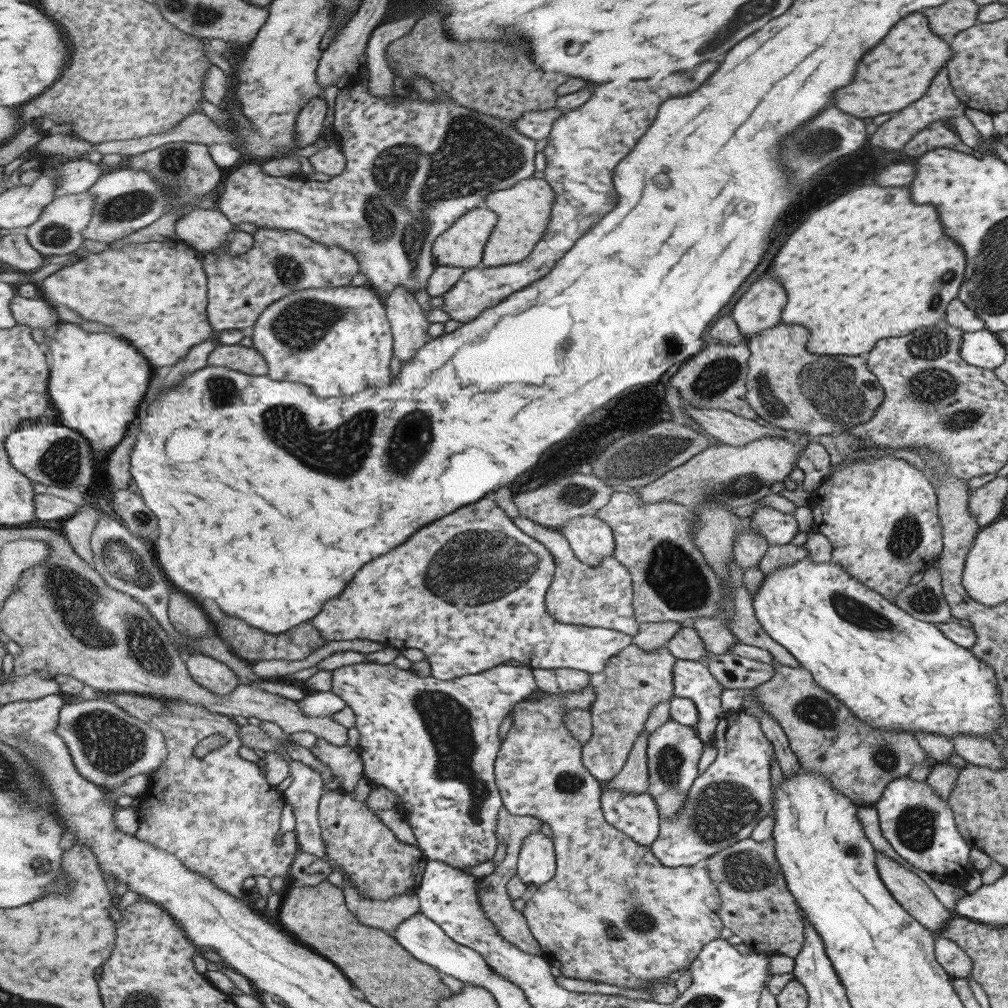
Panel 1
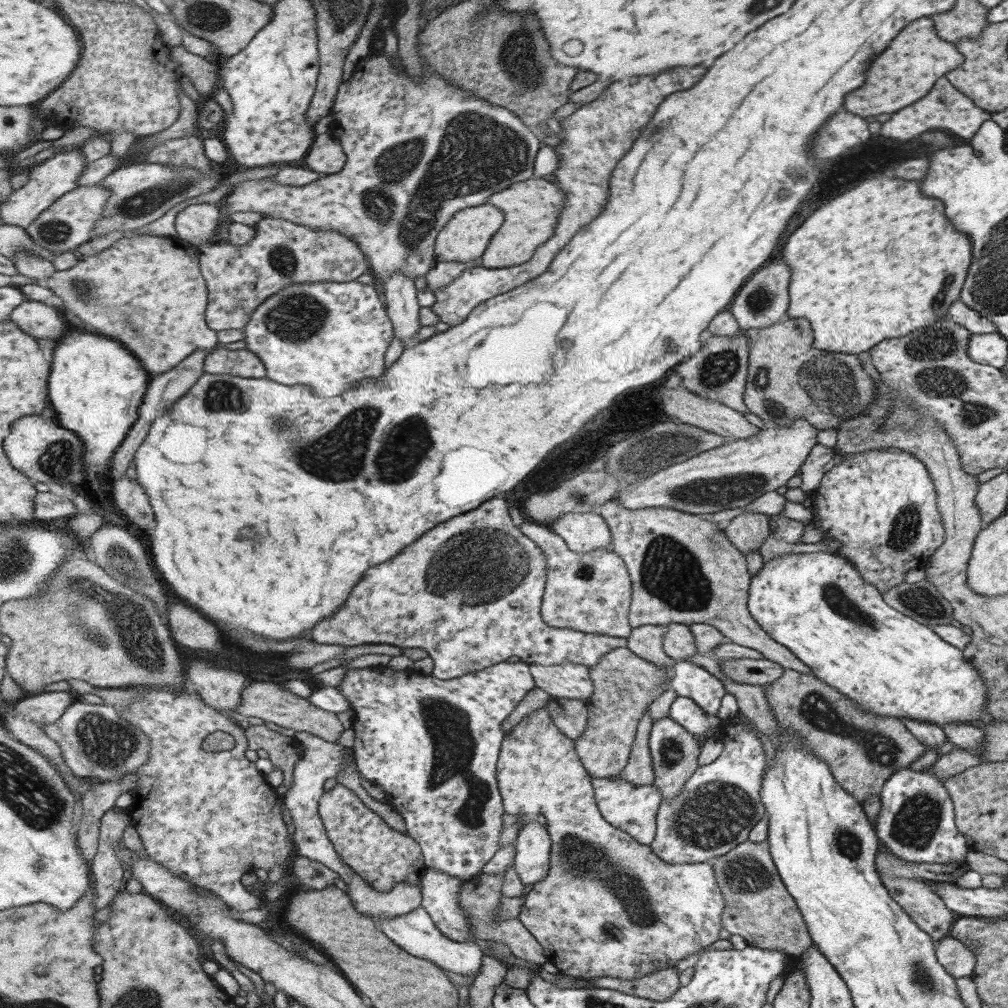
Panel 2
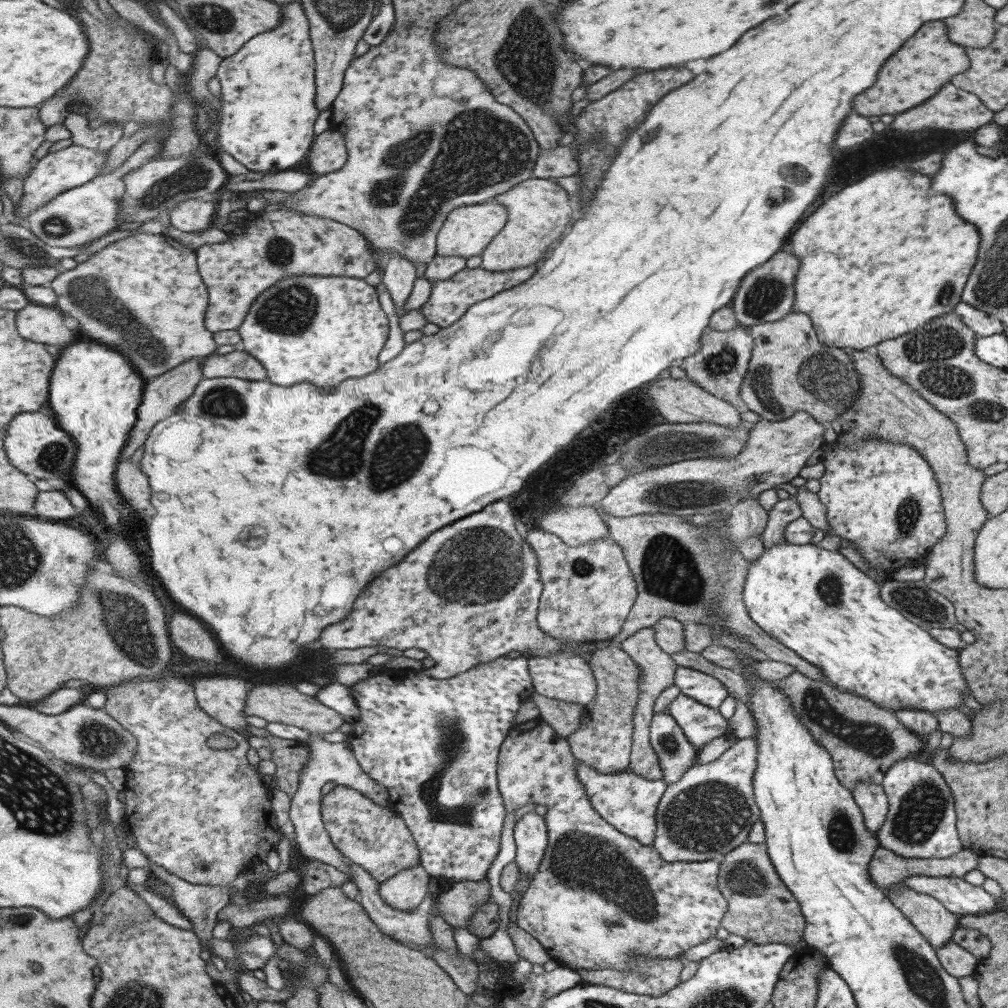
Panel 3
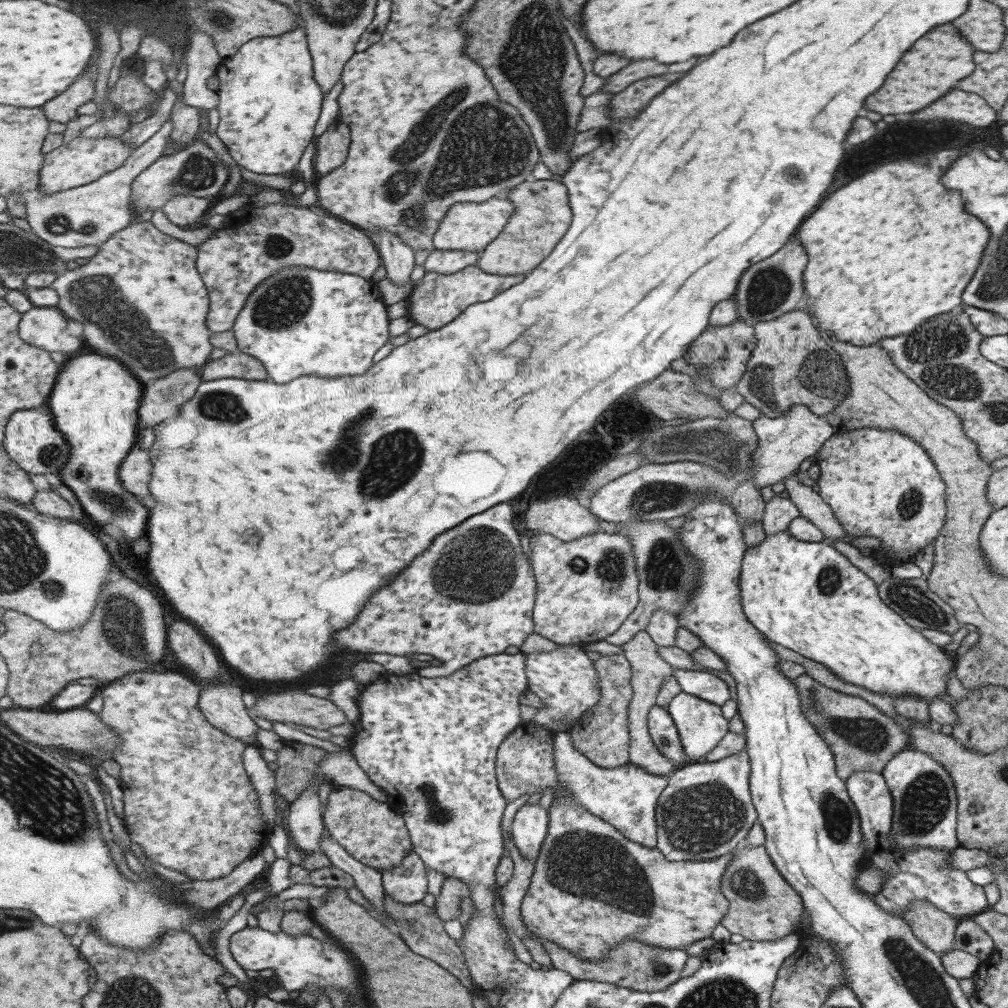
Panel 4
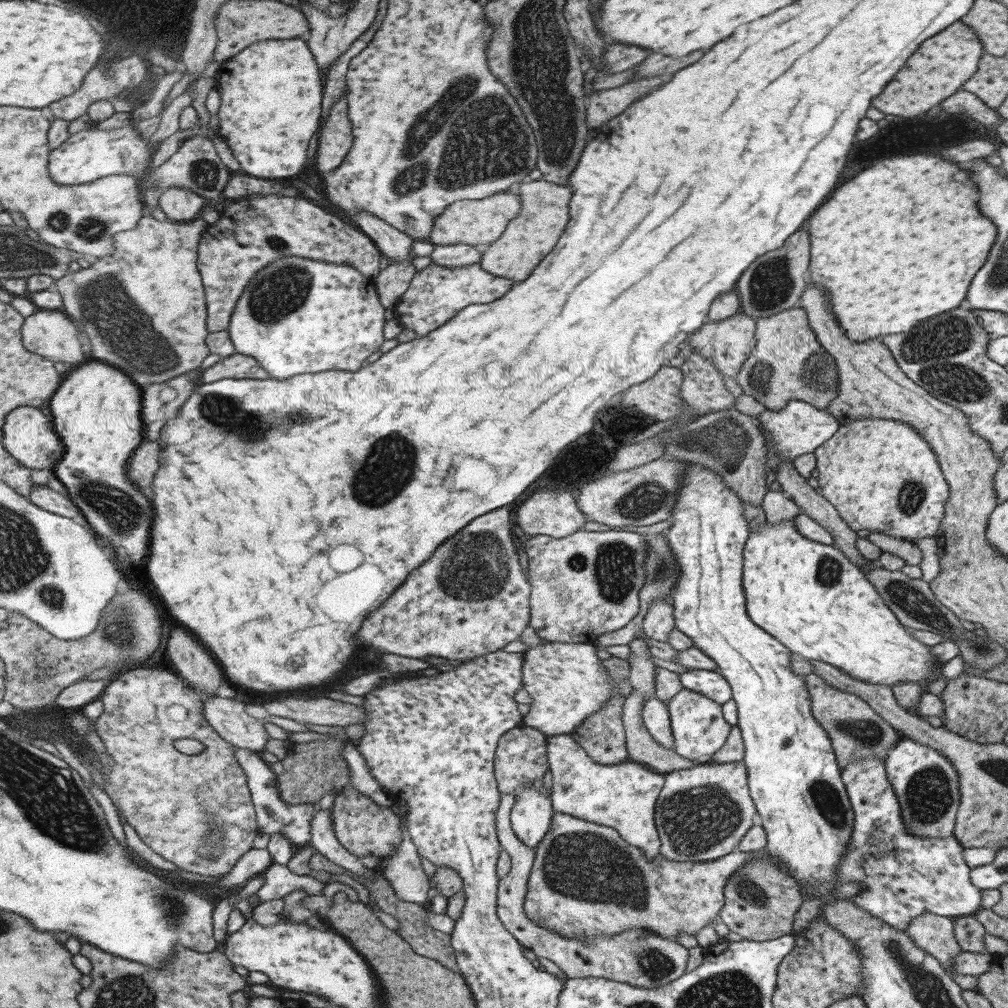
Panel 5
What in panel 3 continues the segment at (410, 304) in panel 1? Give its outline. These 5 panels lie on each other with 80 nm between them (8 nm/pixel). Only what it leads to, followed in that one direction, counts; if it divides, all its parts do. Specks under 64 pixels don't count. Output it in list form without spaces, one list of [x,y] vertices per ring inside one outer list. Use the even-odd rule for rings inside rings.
[[[390,252],[387,260],[382,267],[382,283],[390,292],[399,319],[401,316],[408,314],[406,306],[413,289],[415,289],[415,281],[417,279],[417,270],[415,263],[398,252]]]

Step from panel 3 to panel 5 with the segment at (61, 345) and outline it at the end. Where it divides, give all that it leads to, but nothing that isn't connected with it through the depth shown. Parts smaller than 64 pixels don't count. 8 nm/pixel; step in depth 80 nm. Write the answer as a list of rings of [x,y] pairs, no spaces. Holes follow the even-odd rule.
[[[40,309],[26,318],[22,333],[25,346],[30,351],[49,357],[53,362],[64,362],[69,369],[90,360],[83,350],[83,342],[79,340],[79,325],[64,310]]]

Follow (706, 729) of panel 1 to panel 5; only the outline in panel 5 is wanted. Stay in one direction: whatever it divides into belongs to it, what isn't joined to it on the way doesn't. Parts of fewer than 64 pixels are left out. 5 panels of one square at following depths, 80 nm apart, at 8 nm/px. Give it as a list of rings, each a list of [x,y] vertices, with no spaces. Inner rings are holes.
[[[697,670],[678,674],[682,688],[698,692],[713,702],[722,705],[732,697],[729,683],[716,670]]]

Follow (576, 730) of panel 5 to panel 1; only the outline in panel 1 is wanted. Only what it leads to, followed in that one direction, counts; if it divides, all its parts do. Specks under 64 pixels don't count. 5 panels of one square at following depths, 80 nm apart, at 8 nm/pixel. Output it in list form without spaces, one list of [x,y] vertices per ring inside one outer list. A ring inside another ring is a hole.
[[[627,646],[606,662],[603,670],[590,675],[595,700],[590,708],[591,736],[582,745],[582,762],[588,774],[599,782],[607,782],[620,771],[632,744],[642,732],[648,712],[672,696],[672,666],[676,658],[667,647],[652,651]]]

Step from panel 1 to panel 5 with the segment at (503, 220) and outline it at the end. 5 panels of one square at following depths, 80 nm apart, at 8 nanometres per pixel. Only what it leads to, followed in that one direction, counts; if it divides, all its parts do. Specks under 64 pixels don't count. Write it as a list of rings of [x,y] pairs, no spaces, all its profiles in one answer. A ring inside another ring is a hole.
[[[543,178],[526,180],[514,187],[514,190],[522,198],[522,212],[510,222],[501,240],[486,246],[480,264],[495,276],[520,283],[531,276],[537,262],[551,252],[564,231],[569,218],[568,202],[572,192],[566,185],[547,182]]]

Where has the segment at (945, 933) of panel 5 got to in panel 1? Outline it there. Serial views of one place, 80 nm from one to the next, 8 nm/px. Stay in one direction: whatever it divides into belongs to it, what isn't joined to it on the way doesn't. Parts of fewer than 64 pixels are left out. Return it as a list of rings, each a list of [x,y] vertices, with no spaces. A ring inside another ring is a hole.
[[[875,851],[874,863],[881,882],[886,886],[891,896],[903,907],[903,910],[907,911],[907,914],[910,914],[921,926],[933,932],[933,936],[940,931],[944,922],[954,915],[933,896],[931,889],[924,880],[898,864],[895,860]]]

